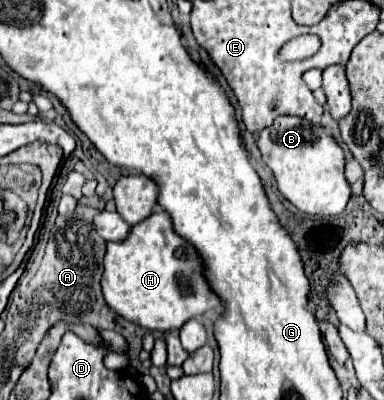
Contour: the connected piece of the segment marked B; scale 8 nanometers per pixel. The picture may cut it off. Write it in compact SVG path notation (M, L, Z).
M292 115L278 117L274 125L260 131L258 149L272 169L278 191L308 215L338 215L350 199L350 185L344 177L344 153L320 125Z

